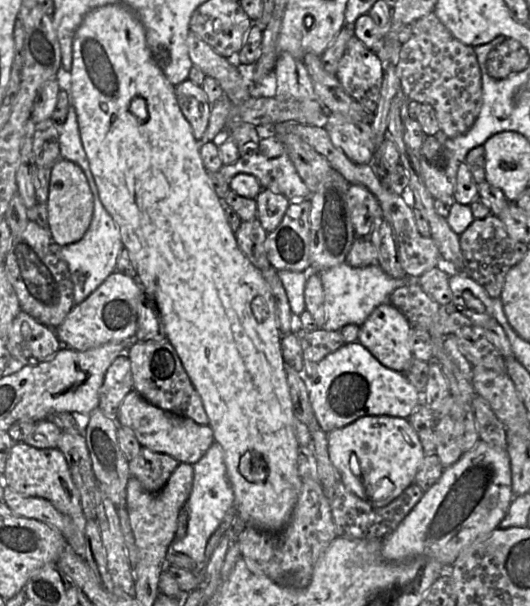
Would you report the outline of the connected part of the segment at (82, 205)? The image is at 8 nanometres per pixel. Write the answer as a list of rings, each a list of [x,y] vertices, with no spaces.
[[[58,159],[52,166],[47,202],[49,231],[57,245],[64,247],[81,240],[90,226],[93,209],[93,194],[83,170],[72,161]]]

